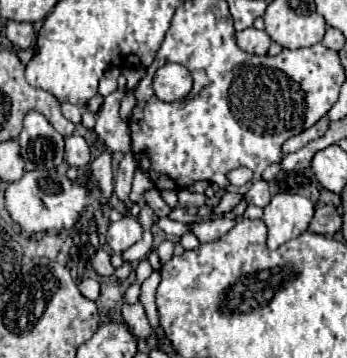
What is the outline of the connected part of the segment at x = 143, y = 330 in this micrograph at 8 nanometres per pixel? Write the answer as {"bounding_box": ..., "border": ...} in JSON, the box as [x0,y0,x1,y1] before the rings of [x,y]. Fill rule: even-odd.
{"bounding_box":[122,300,152,338],"border":[[[140,300],[136,304],[124,304],[122,316],[124,316],[124,322],[132,328],[134,336],[148,338],[152,334],[152,326],[146,318],[146,310],[144,310],[144,304]]]}

